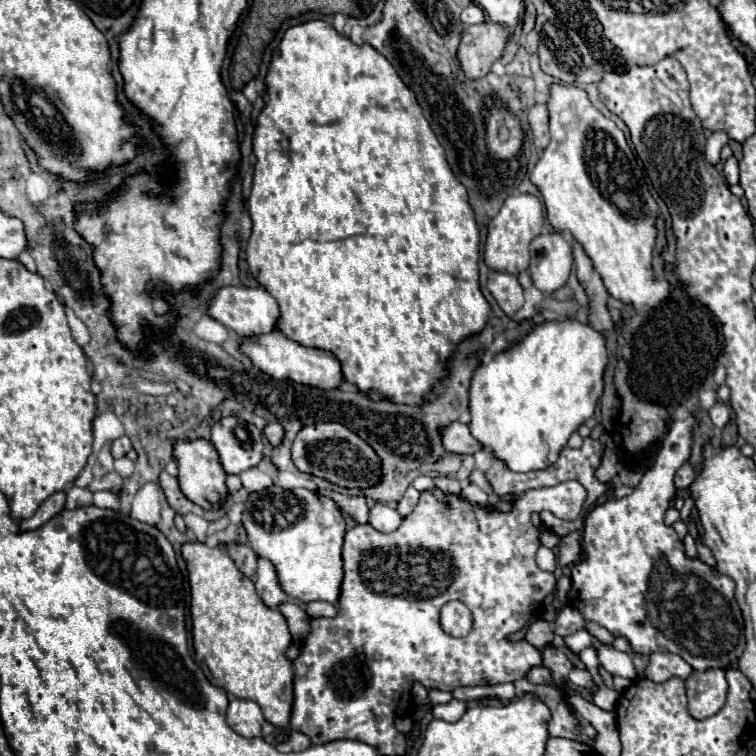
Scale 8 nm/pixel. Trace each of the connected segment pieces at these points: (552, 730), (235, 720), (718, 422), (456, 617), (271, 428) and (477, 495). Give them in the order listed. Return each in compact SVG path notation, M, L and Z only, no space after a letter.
M561 702L555 710L553 710L553 718L549 722L549 736L561 736L561 738L575 738L581 740L585 744L593 744L593 740L583 732L577 716Z
M233 698L227 708L227 724L245 738L261 736L261 726L265 718L257 702Z
M717 402L717 404L709 410L711 422L713 422L717 428L723 428L723 426L727 424L729 414L731 414L731 404L729 404L729 402Z
M449 602L441 610L441 626L451 636L465 636L471 630L471 612L461 602Z
M267 424L263 434L265 434L265 438L269 440L271 446L281 446L283 436L285 436L285 428L281 424Z
M465 484L465 486L461 488L461 494L463 494L469 502L487 504L487 494L485 494L479 486L475 486L475 484Z

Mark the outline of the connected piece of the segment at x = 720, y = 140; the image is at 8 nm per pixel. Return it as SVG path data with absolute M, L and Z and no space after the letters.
M717 130L713 132L709 138L707 138L707 146L705 146L705 156L711 164L717 164L719 162L719 152L721 148L729 142L729 136L723 132L723 130Z

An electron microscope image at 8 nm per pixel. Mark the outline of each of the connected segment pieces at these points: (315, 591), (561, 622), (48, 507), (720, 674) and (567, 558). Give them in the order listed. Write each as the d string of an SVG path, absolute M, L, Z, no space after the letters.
M279 486L251 492L243 508L243 526L249 546L257 556L265 556L275 564L281 586L289 596L305 604L315 600L339 602L345 514L329 496L323 496L317 490Z
M563 608L561 614L555 620L555 634L557 636L569 636L573 632L579 632L585 628L585 620L581 620L581 612L577 612L575 608Z
M55 492L51 494L39 508L37 512L31 516L31 518L25 518L21 520L21 528L25 530L33 530L33 528L39 528L41 524L45 524L47 520L51 520L57 512L61 512L61 508L65 506L65 492Z
M705 670L693 672L687 680L687 698L689 698L689 714L695 720L705 720L715 716L727 698L727 680L725 670Z
M571 532L571 534L563 536L561 542L559 542L559 564L561 566L571 566L581 558L583 558L581 532Z

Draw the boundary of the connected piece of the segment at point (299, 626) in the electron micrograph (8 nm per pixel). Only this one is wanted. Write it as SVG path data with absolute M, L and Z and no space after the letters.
M291 602L279 604L279 610L287 618L287 624L289 624L293 640L297 640L299 644L303 644L305 638L307 638L307 634L311 632L311 616L305 612L303 606L291 604Z

